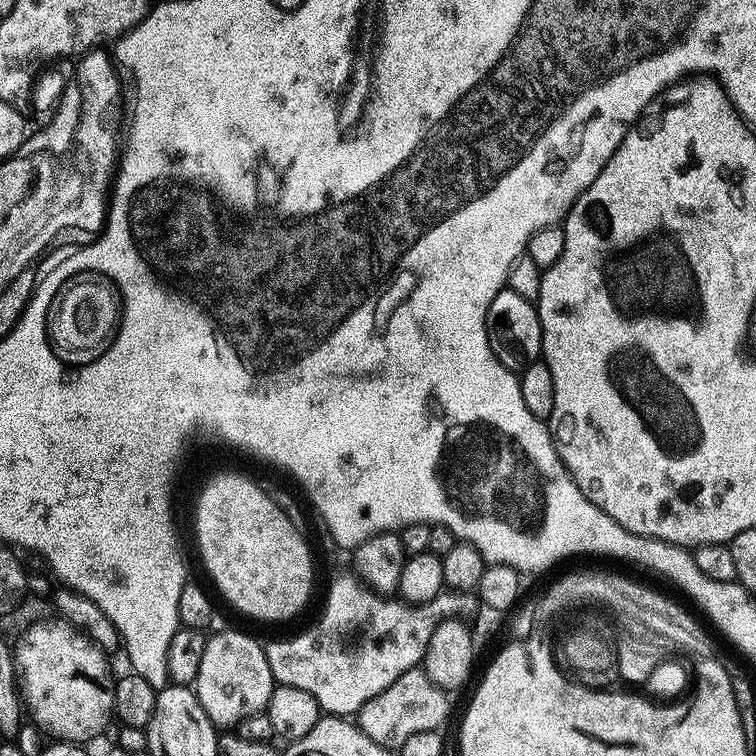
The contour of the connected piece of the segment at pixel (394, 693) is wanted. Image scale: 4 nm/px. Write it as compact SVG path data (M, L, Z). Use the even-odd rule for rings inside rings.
M417 666L406 670L386 690L370 698L359 711L355 713L355 723L378 746L389 750L398 750L410 738L410 734L422 734L422 730L437 731L440 723L448 716L449 693L443 688L437 688L423 667Z

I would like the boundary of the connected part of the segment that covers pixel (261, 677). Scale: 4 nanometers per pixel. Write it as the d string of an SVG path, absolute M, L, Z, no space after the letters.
M220 632L205 639L194 691L217 730L235 729L251 716L261 715L268 707L273 687L270 662L266 662L261 641L244 632Z

